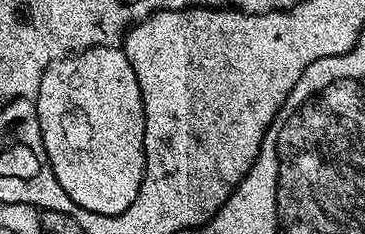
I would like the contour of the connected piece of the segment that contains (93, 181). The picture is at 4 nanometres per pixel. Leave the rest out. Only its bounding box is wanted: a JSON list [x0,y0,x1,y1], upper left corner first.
[34,44,145,215]

